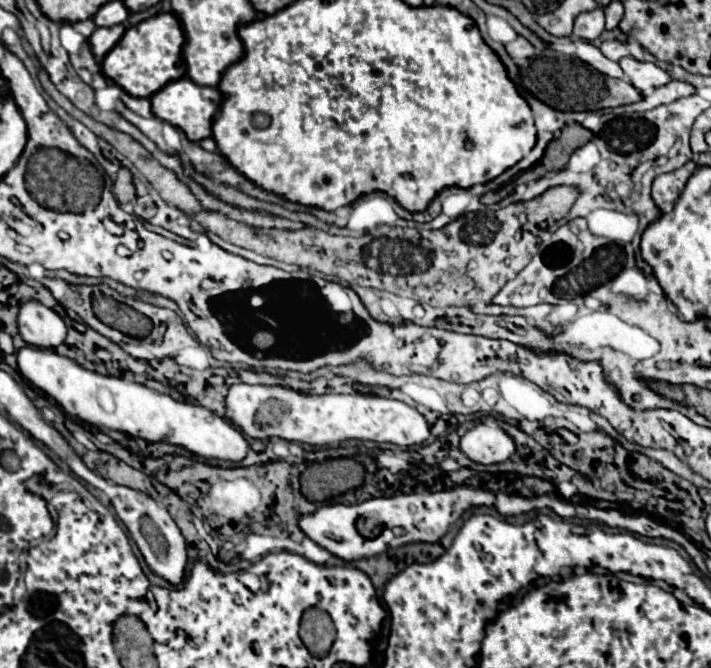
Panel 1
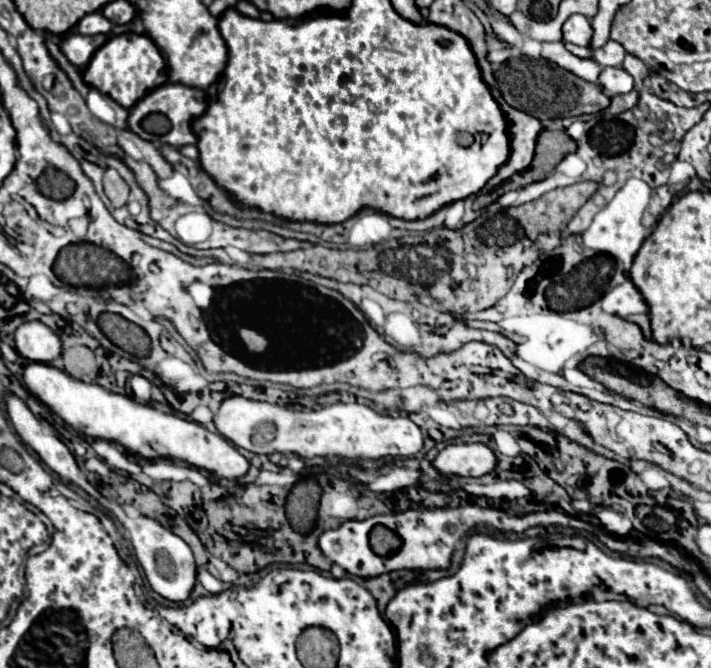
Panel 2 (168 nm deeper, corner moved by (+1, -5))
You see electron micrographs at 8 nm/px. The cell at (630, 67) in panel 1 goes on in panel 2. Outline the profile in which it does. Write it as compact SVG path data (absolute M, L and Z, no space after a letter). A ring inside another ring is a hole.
M601 67L599 85L605 93L609 93L609 97L613 97L619 93L629 93L633 89L633 77L621 67Z

